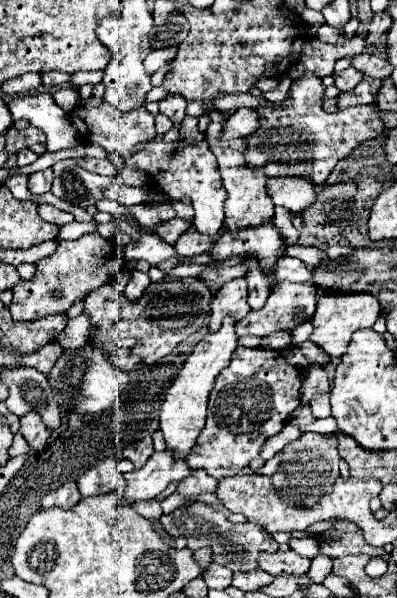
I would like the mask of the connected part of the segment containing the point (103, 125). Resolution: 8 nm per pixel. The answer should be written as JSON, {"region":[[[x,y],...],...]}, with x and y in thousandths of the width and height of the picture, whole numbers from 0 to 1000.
{"region":[[[259,171],[244,181],[194,177],[184,187],[169,191],[169,197],[184,204],[184,211],[219,237],[249,241],[270,254],[300,258],[320,278],[370,288],[385,311],[411,314],[416,324],[431,324],[431,331],[476,328],[491,348],[486,375],[496,388],[542,395],[562,381],[562,341],[572,334],[572,318],[562,314],[542,258],[526,251],[526,241],[516,234],[486,241],[411,237],[411,234],[395,237],[390,197],[370,191],[365,181],[335,184],[330,191],[305,191],[300,184]]]}

